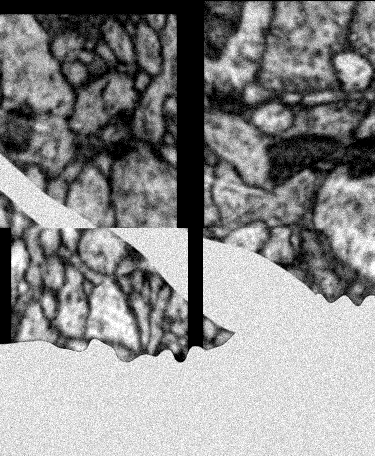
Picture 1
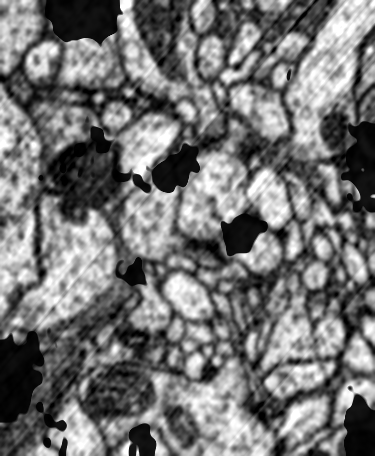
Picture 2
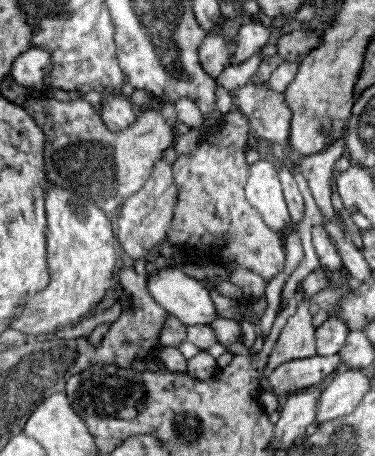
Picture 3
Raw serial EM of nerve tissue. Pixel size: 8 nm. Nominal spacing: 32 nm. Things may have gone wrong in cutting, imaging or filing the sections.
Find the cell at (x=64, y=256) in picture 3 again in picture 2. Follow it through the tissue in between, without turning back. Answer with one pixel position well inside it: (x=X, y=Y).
(x=77, y=248)

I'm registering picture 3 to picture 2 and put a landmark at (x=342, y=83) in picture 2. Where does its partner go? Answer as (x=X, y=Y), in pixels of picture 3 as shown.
(x=344, y=82)

